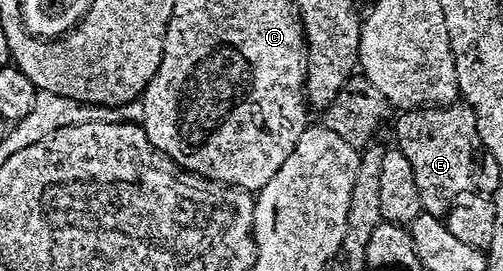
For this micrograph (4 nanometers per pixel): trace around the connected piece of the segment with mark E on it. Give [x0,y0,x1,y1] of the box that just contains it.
[394,103,480,219]

